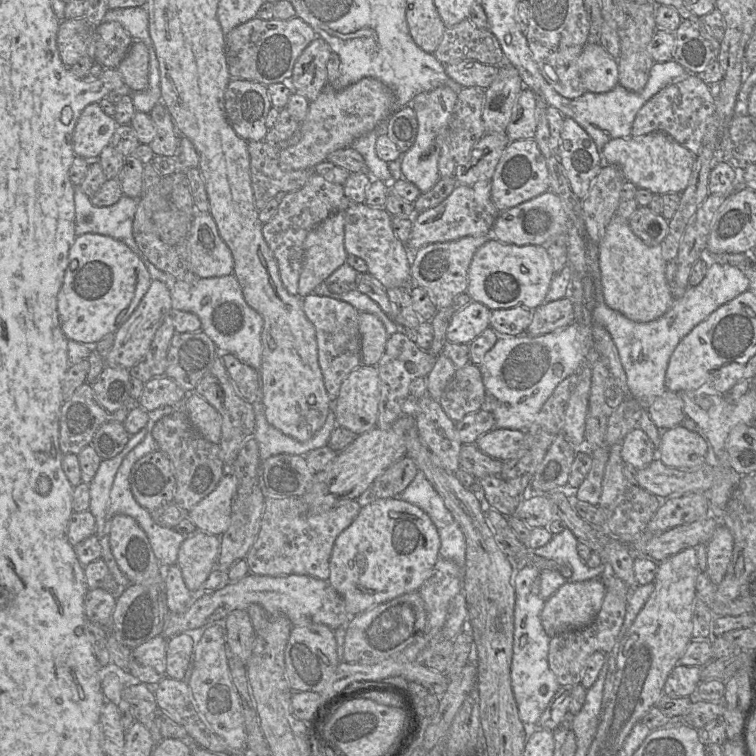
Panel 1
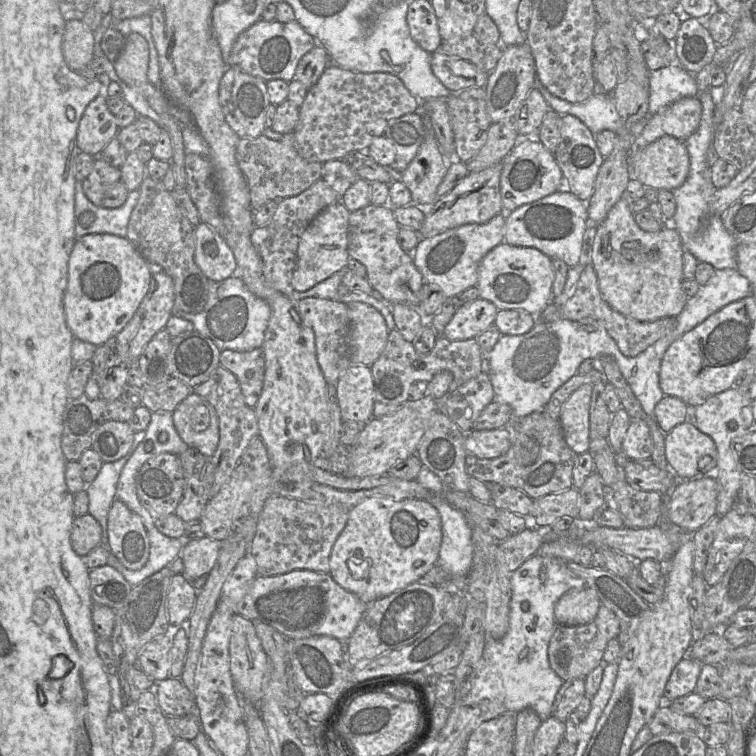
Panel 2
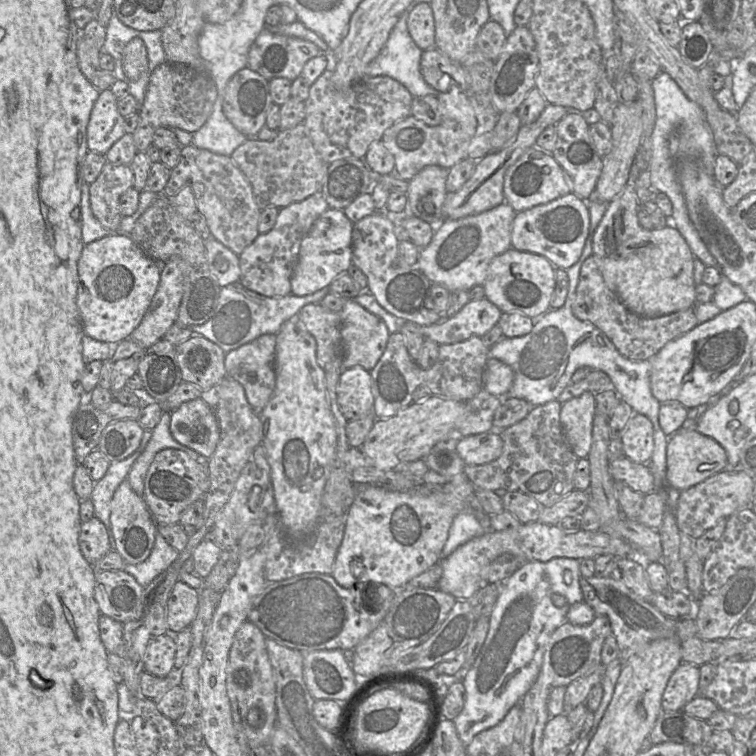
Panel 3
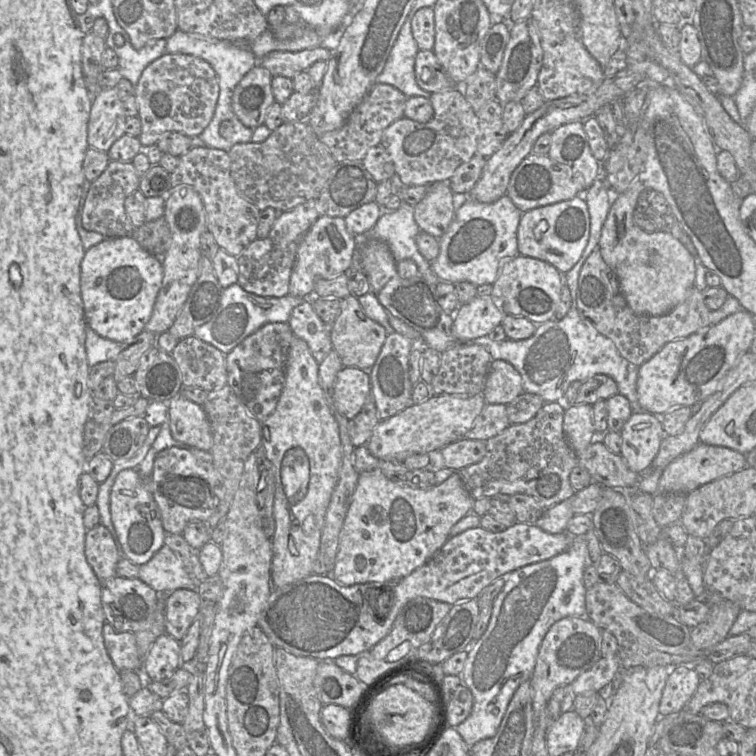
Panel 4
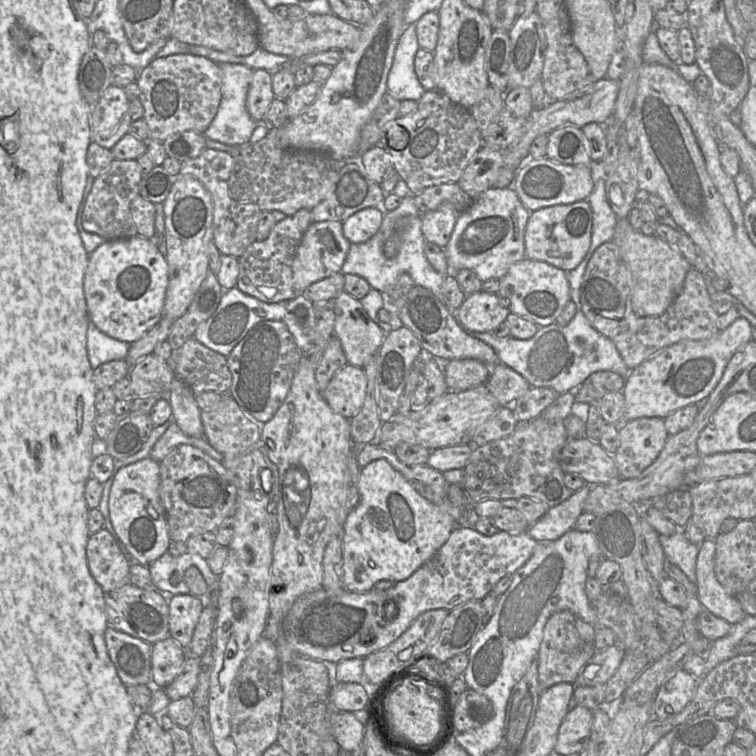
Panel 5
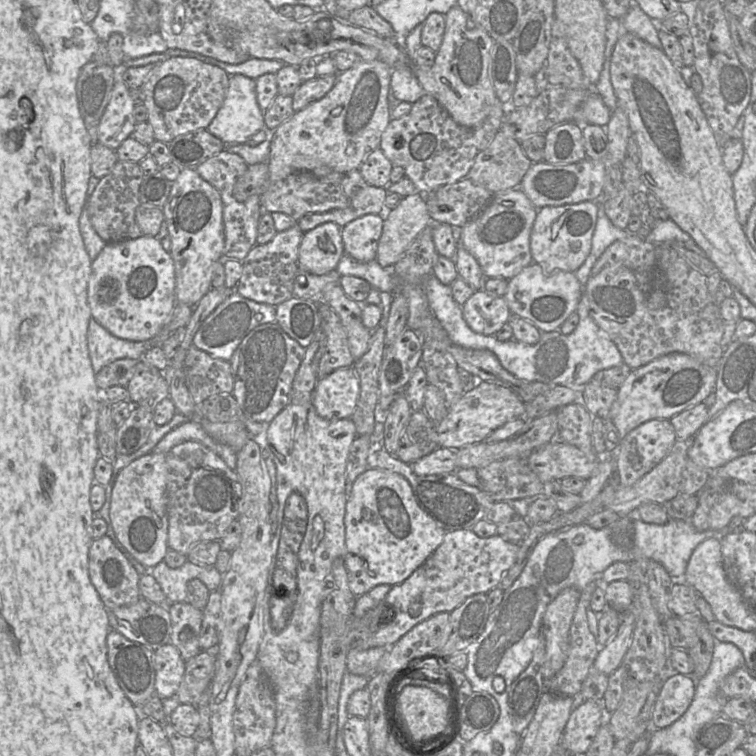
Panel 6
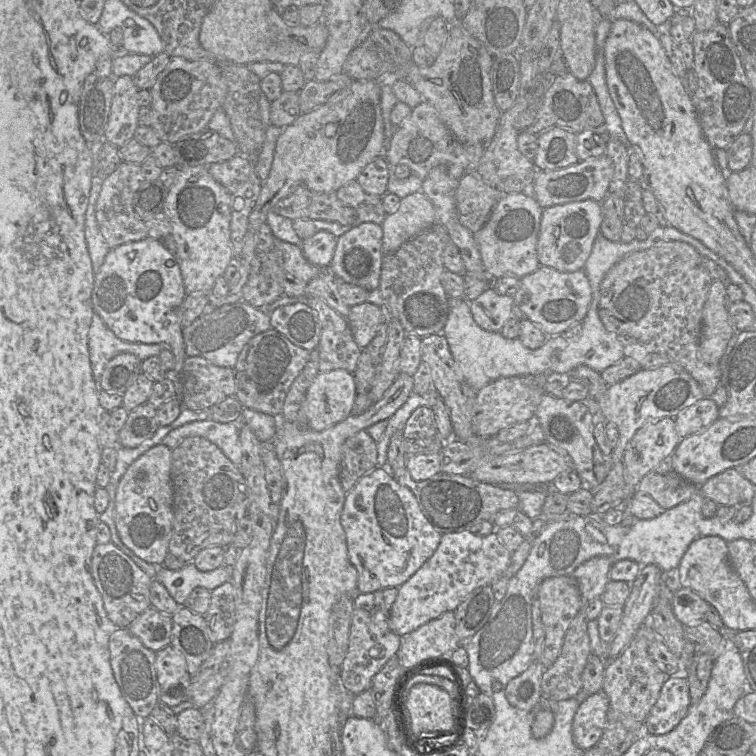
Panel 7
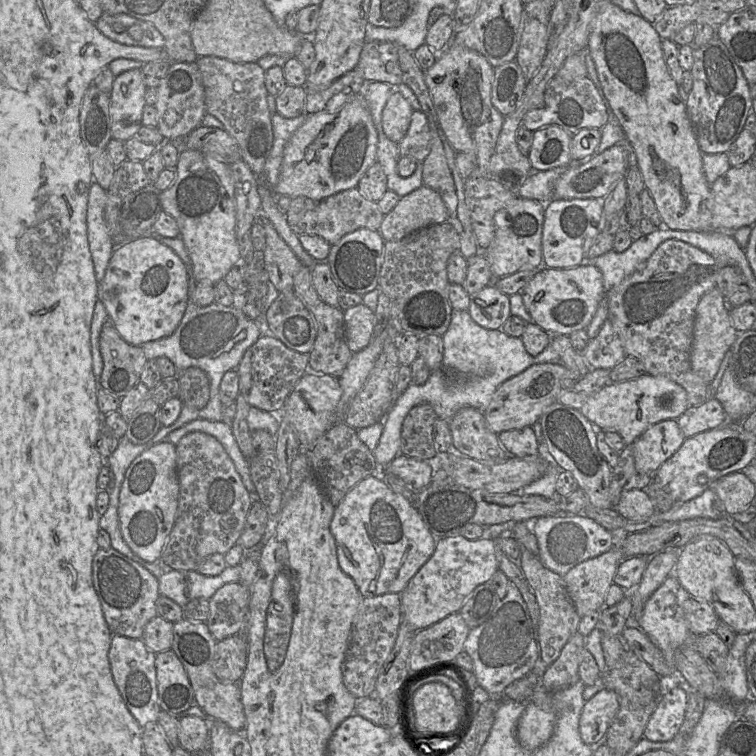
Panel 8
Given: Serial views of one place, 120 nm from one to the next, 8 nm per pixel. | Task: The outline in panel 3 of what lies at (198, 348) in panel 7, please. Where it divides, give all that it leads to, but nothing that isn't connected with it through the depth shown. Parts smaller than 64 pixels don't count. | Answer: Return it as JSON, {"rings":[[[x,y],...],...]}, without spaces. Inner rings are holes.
{"rings":[[[236,281],[220,288],[214,315],[207,322],[187,328],[217,344],[227,353],[263,334],[276,335],[282,324],[297,315],[304,305],[320,303],[328,293],[329,288],[325,287],[305,296],[296,296],[290,293],[285,296],[268,297],[249,290],[240,281]]]}

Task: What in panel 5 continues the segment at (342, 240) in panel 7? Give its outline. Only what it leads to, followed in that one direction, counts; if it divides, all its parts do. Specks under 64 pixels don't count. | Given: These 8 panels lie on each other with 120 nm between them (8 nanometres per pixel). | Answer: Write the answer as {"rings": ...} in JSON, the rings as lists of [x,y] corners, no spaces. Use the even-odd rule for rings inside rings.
{"rings":[[[376,207],[358,211],[343,222],[343,235],[351,244],[364,243],[376,234],[382,218]]]}

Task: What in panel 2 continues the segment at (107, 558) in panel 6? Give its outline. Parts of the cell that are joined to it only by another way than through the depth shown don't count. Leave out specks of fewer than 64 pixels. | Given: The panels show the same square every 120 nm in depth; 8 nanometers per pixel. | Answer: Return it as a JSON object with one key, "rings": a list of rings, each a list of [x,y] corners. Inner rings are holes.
{"rings":[[[89,513],[75,517],[71,533],[74,551],[83,557],[101,544],[104,544],[102,529],[95,517]]]}

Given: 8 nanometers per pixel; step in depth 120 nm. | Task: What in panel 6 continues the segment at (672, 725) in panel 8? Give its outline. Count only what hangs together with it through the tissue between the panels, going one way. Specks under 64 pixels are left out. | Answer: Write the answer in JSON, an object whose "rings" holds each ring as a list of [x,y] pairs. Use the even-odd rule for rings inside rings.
{"rings":[[[678,672],[663,684],[652,711],[651,725],[663,729],[678,720],[693,701],[697,680]]]}

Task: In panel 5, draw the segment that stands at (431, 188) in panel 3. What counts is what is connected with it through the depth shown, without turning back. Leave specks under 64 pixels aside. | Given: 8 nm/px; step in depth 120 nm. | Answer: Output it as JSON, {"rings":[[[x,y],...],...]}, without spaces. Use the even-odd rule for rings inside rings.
{"rings":[[[443,203],[438,209],[422,214],[421,231],[426,242],[444,249],[450,240],[458,214],[451,203]]]}

